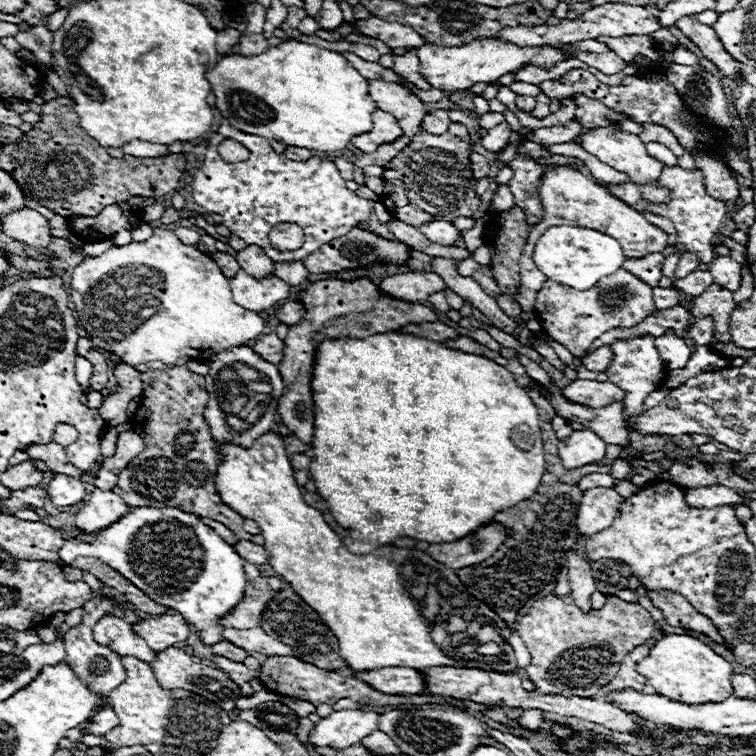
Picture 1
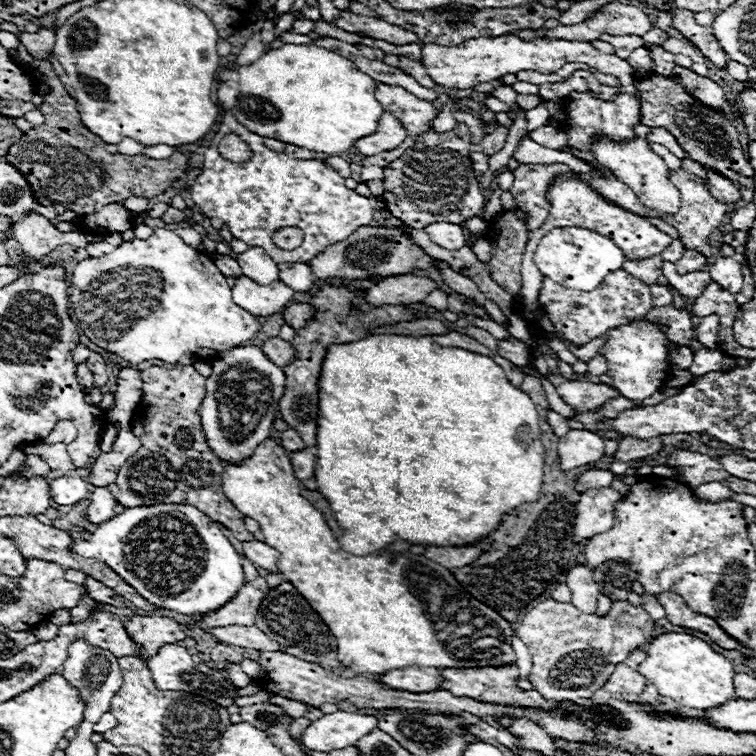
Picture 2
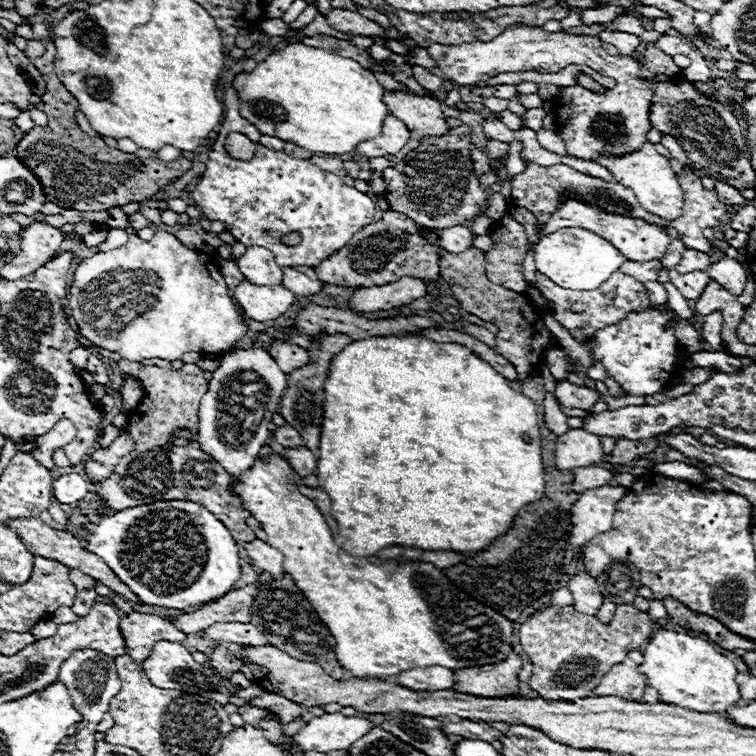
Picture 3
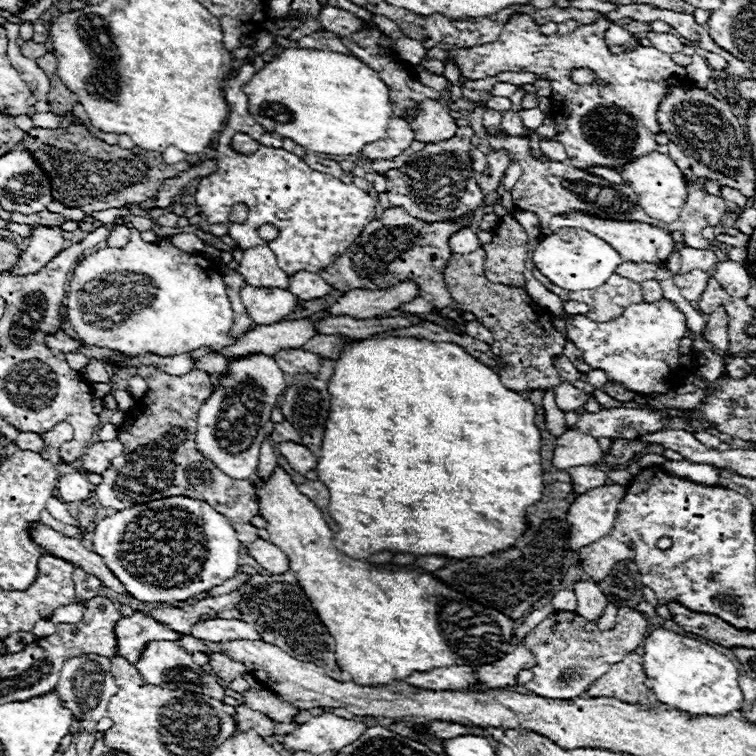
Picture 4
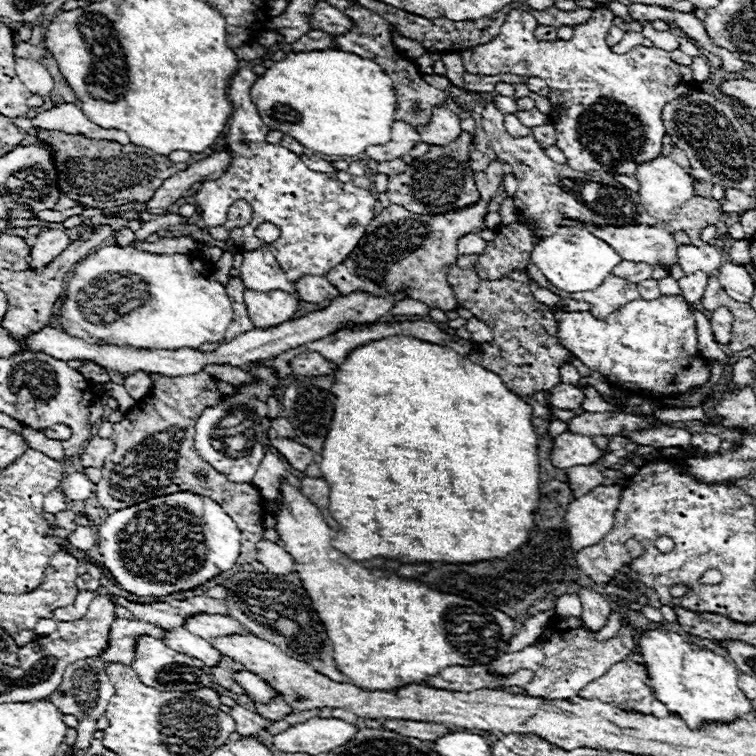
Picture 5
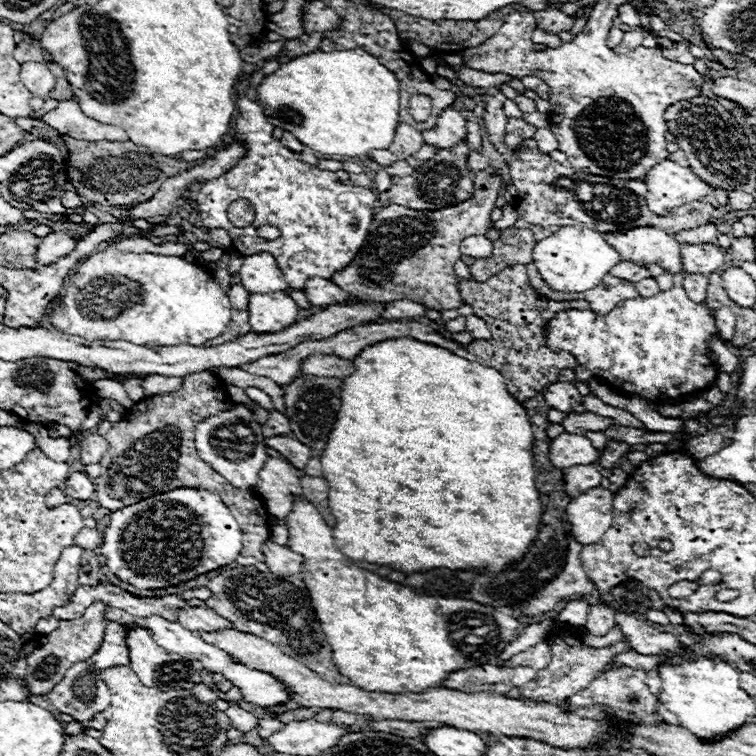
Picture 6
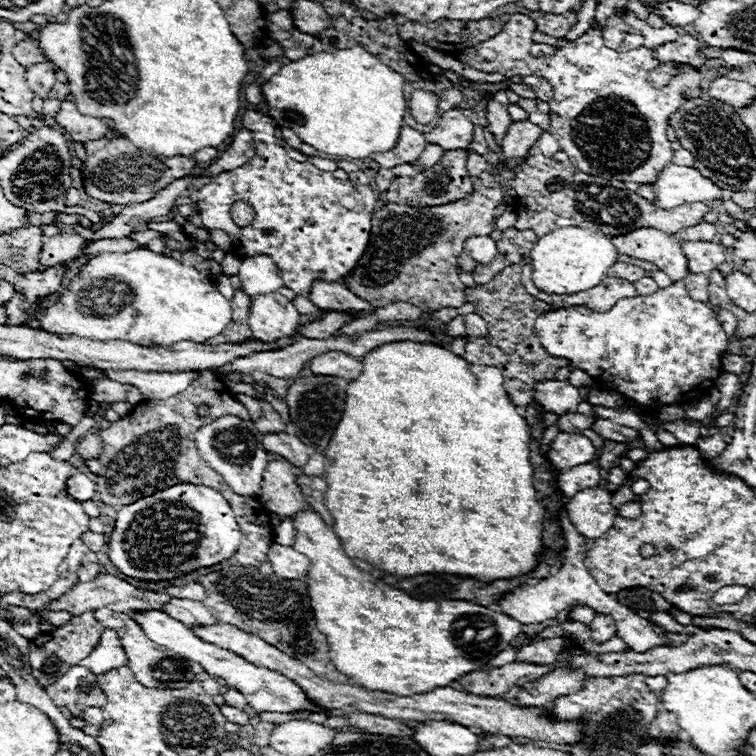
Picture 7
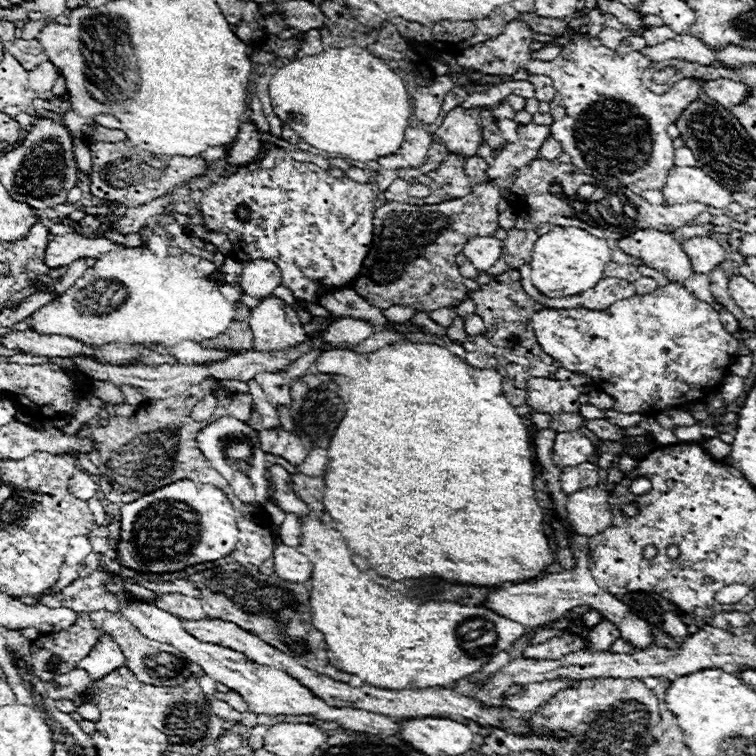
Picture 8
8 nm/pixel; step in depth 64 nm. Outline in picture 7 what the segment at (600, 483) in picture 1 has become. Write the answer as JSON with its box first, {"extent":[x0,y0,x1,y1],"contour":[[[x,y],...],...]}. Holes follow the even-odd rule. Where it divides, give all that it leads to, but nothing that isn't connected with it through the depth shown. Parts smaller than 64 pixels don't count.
{"extent":[558,464,602,498],"contour":[[[580,464],[574,468],[566,468],[558,474],[558,488],[564,496],[572,498],[576,492],[584,488],[594,488],[602,480],[596,464]]]}

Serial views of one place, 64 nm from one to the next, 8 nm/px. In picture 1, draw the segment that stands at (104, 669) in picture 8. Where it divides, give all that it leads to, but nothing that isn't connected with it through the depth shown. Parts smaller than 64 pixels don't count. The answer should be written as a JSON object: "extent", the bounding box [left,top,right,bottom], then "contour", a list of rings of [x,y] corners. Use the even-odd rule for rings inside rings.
{"extent":[132,614,190,652],"contour":[[[180,614],[148,618],[148,620],[136,622],[132,626],[136,628],[136,632],[140,632],[140,636],[144,636],[148,646],[156,652],[176,646],[178,642],[186,642],[190,636],[190,628]]]}

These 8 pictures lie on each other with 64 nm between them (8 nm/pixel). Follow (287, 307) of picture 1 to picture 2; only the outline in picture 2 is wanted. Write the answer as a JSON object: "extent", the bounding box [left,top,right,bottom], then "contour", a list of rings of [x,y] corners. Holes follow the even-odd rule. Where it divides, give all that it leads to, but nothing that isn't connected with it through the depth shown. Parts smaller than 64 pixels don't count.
{"extent":[282,304,314,328],"contour":[[[290,304],[288,308],[284,308],[282,316],[284,316],[284,322],[292,328],[302,328],[306,324],[308,318],[312,318],[314,310],[310,304]]]}

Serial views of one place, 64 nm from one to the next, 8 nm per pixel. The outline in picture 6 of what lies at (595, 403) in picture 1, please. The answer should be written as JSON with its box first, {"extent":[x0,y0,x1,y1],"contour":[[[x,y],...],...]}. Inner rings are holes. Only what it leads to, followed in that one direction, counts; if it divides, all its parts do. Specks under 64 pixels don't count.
{"extent":[544,382,582,412],"contour":[[[556,382],[548,386],[544,392],[544,400],[550,408],[556,408],[560,412],[574,412],[576,406],[582,404],[582,394],[576,390],[574,384],[568,382]]]}

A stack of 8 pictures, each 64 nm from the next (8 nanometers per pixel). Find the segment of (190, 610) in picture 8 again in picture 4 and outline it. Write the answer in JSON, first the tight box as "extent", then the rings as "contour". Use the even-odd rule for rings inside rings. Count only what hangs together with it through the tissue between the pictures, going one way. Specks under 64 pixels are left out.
{"extent":[192,620,262,642],"contour":[[[206,620],[192,630],[192,636],[208,642],[224,642],[224,640],[262,640],[262,636],[242,620]]]}

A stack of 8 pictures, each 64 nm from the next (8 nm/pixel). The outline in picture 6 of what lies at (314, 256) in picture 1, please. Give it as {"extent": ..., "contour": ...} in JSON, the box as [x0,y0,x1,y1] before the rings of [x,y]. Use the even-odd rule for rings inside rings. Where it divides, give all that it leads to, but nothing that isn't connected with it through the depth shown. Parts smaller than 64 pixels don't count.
{"extent":[332,166,502,310],"contour":[[[488,166],[474,178],[476,196],[456,208],[420,212],[398,204],[386,206],[374,214],[368,236],[354,260],[336,272],[332,282],[340,284],[348,294],[368,302],[414,300],[434,310],[460,308],[462,300],[454,274],[454,264],[460,260],[460,242],[474,234],[486,234],[492,228],[490,212],[494,210],[502,182],[500,170]]]}

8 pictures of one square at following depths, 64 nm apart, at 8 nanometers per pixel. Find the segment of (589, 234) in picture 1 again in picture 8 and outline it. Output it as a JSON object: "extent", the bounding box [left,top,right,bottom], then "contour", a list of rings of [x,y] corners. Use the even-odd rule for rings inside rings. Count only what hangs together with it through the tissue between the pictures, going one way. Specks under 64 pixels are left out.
{"extent":[530,226,610,298],"contour":[[[558,226],[558,228],[552,228],[550,232],[542,234],[534,244],[532,262],[530,262],[532,282],[542,294],[546,294],[550,298],[580,294],[580,292],[586,292],[588,288],[596,286],[602,280],[602,272],[608,262],[610,262],[608,240],[596,238],[582,228]]]}

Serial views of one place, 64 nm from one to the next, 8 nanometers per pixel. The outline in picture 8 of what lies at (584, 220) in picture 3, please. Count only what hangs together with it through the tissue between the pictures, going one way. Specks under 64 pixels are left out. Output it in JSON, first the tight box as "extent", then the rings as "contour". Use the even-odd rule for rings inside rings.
{"extent":[616,228,692,280],"contour":[[[644,228],[626,238],[620,238],[616,246],[634,256],[644,260],[648,266],[660,270],[668,280],[686,280],[692,274],[690,258],[684,254],[680,244],[666,232]]]}

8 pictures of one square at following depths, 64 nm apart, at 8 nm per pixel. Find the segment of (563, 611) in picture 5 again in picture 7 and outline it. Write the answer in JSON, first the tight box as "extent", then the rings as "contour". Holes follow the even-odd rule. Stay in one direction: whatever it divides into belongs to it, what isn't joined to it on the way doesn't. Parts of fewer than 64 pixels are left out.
{"extent":[568,604,594,624],"contour":[[[576,604],[570,612],[568,612],[568,622],[582,622],[582,624],[590,624],[594,618],[594,610],[590,606],[584,604]]]}

